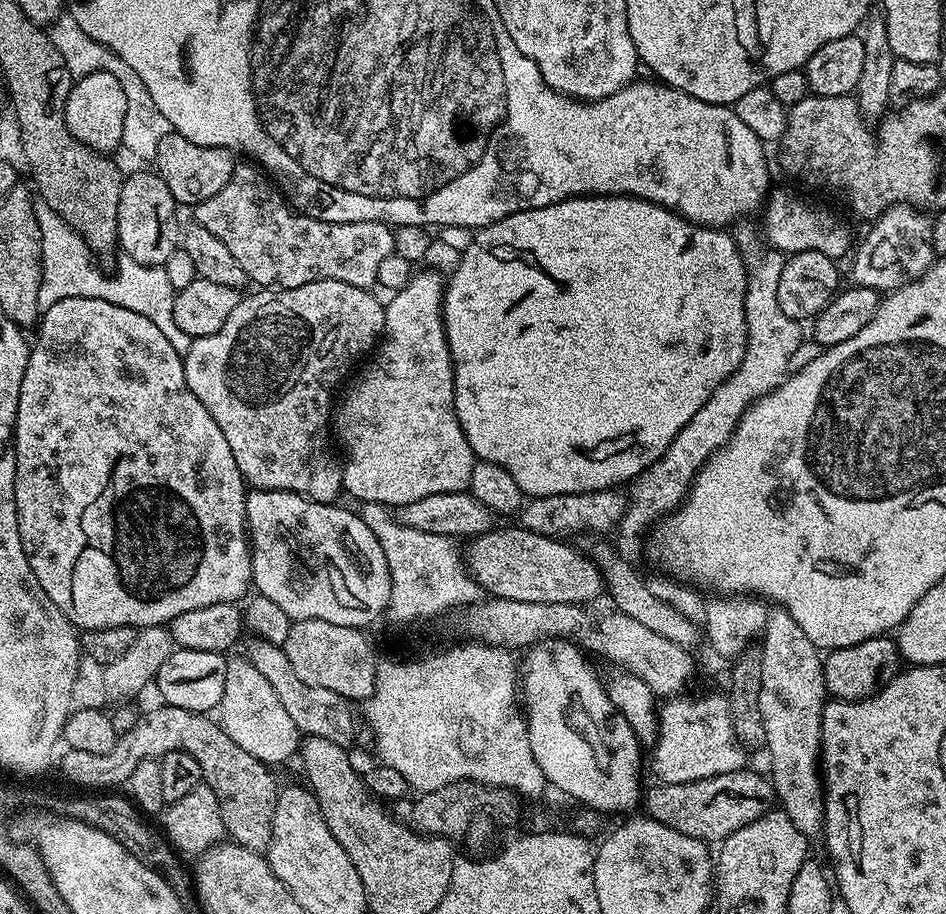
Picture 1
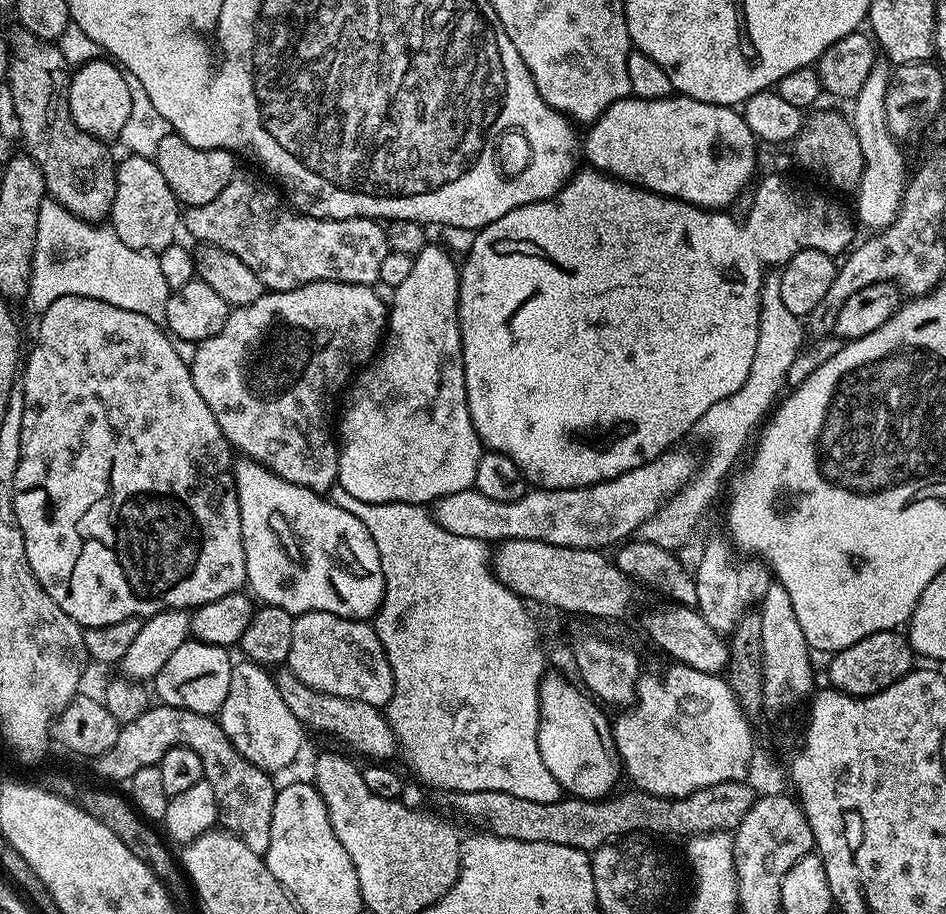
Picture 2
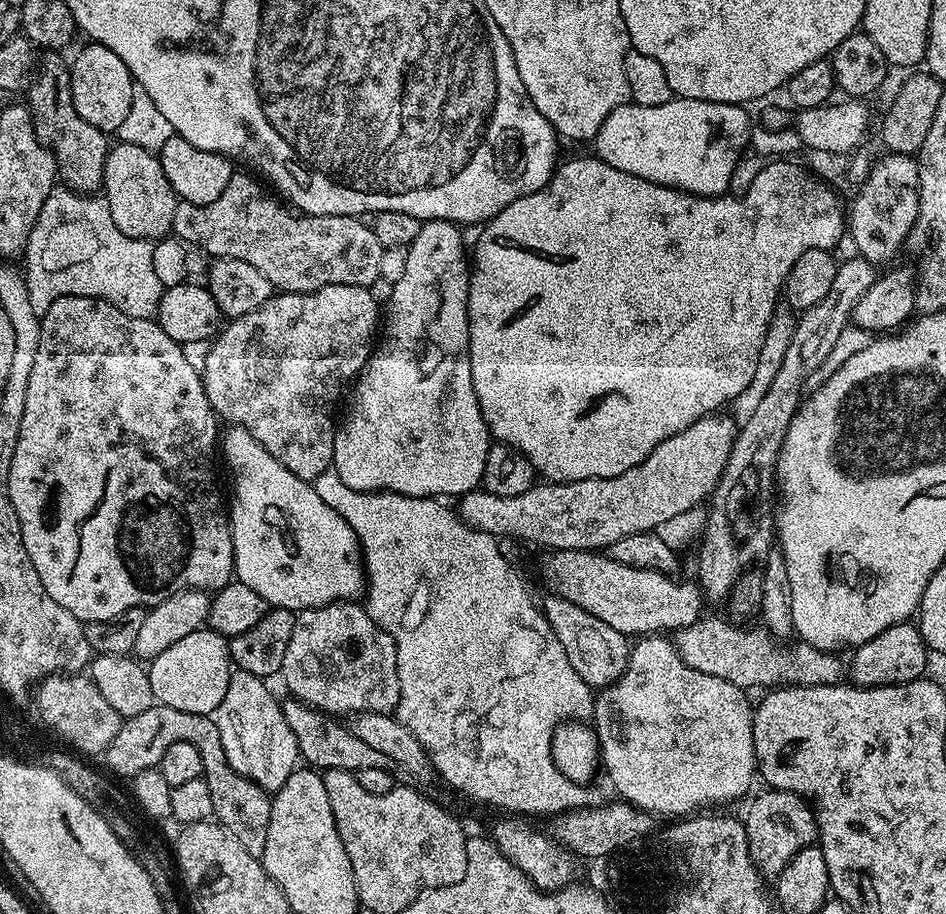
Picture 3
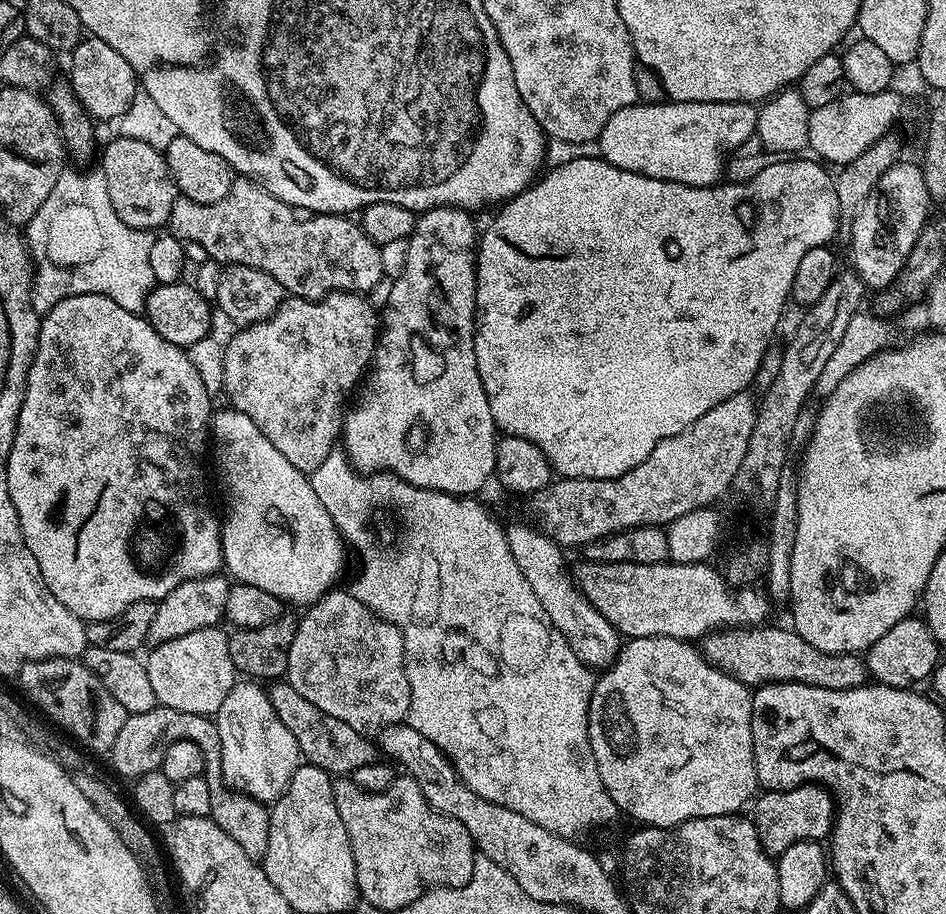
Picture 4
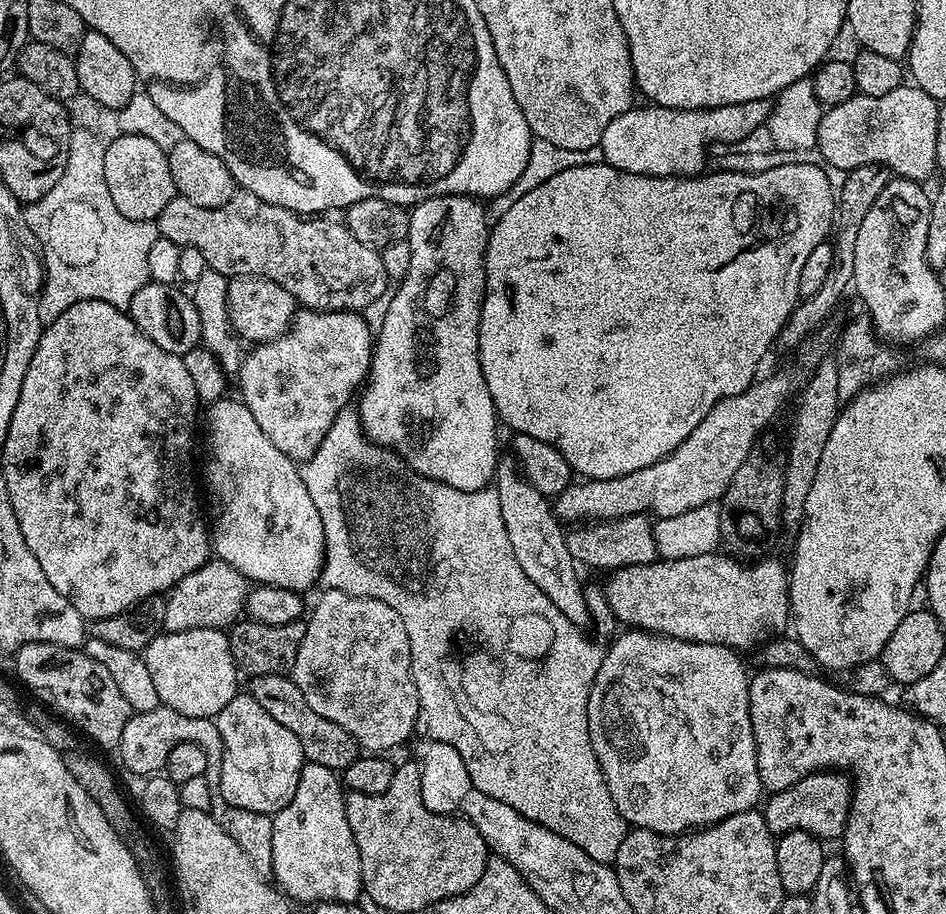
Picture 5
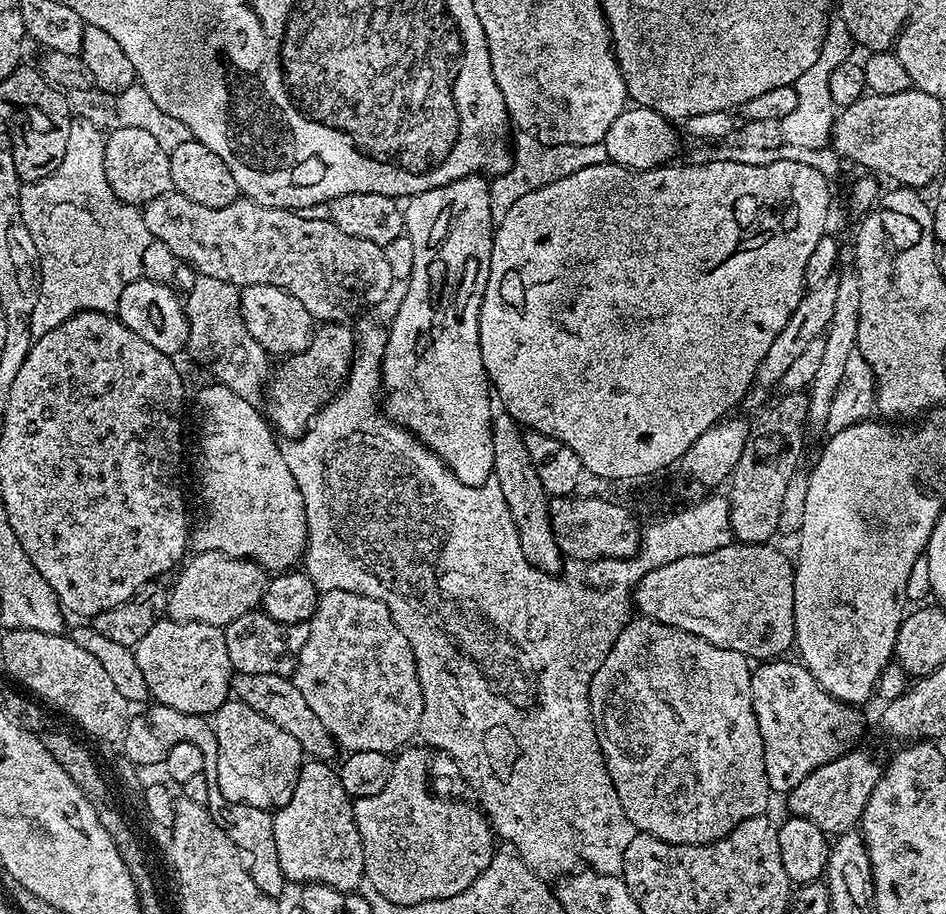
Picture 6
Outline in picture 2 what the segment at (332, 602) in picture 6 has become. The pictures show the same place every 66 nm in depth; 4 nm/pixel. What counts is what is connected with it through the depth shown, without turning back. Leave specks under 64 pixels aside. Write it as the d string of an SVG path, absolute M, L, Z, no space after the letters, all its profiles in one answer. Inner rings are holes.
M301 612L295 617L286 668L314 690L367 704L387 705L394 690L388 655L384 653L375 627L338 614Z

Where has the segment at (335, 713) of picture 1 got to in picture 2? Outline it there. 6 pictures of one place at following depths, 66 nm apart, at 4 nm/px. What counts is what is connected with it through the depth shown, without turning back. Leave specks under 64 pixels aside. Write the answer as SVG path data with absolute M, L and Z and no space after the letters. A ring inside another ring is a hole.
M280 671L274 676L278 694L282 694L286 710L290 710L290 714L294 714L294 718L298 718L298 722L303 724L305 729L312 731L313 728L316 732L325 732L326 735L341 740L346 747L368 756L364 758L372 762L388 762L391 761L392 755L397 755L398 745L394 730L388 725L385 713L377 705L319 692L303 684L293 672Z

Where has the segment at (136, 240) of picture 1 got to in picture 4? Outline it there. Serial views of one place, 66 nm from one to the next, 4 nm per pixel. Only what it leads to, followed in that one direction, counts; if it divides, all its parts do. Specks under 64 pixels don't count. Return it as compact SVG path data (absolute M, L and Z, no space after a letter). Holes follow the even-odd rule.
M117 135L115 139L105 146L104 157L98 165L110 194L110 202L114 206L114 214L118 214L126 226L163 229L170 218L170 210L174 210L178 195L164 153L154 150L154 146L146 146L146 142L138 142L138 138Z

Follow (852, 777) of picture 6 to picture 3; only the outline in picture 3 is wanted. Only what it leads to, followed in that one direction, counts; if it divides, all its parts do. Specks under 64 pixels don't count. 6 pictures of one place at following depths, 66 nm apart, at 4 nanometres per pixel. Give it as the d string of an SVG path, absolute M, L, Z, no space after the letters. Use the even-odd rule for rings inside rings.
M764 790L761 796L755 796L751 797L753 800L748 808L748 816L743 817L750 858L756 863L761 876L775 878L786 866L786 862L798 854L798 850L811 848L817 843L816 814L809 801L793 792Z

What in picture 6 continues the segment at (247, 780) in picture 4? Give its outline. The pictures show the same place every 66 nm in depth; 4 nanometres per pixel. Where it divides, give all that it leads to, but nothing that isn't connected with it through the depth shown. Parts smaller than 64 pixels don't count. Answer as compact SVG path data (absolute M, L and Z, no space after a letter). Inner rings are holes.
M229 698L225 700L214 714L214 727L218 738L218 782L215 787L218 789L218 796L226 804L245 804L246 806L258 806L275 810L286 806L294 794L294 786L300 777L300 768L306 759L300 743L286 730L274 726L270 718L262 718L258 710L254 710L242 701Z

